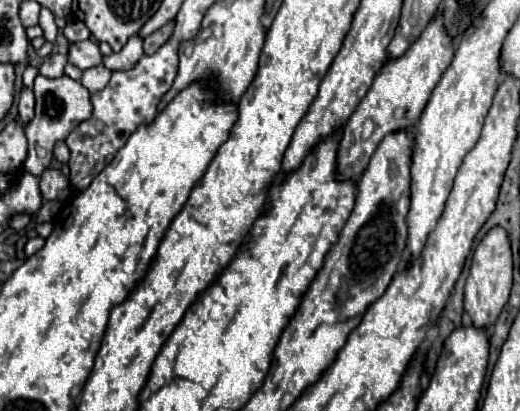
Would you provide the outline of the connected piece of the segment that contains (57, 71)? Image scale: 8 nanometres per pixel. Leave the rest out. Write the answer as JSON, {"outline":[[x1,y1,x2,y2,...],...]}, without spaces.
{"outline":[[50,54,44,58,42,66,38,68,38,72,46,78,60,78,64,74,64,66,66,66,66,56,62,54]]}

